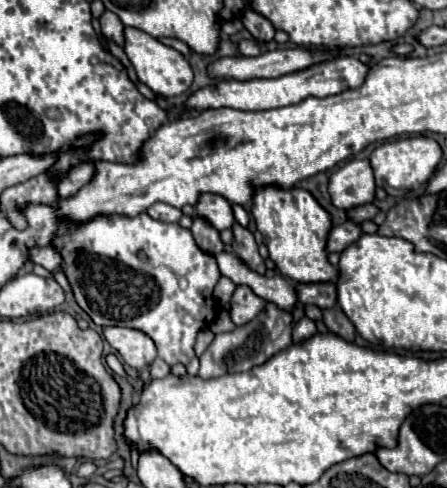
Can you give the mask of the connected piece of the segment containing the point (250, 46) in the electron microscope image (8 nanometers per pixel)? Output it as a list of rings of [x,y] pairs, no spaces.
[[[240,40],[238,42],[238,50],[240,50],[240,54],[244,54],[244,56],[258,56],[260,52],[262,52],[262,46],[256,42],[256,40]]]

